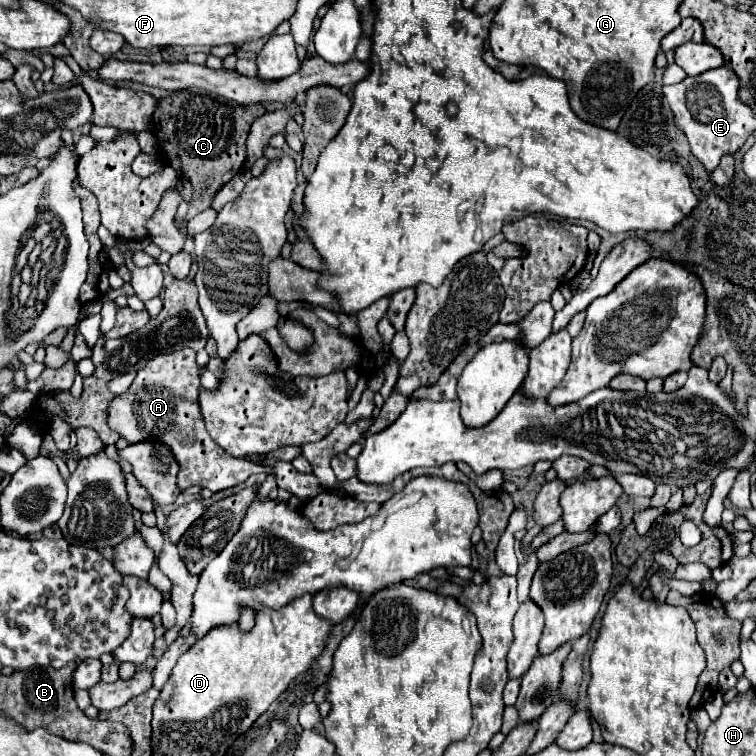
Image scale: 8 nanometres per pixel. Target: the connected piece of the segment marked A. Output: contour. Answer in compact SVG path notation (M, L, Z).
M192 348L160 354L152 358L142 370L138 370L138 376L130 386L130 390L112 400L108 412L112 430L120 432L120 436L124 436L130 444L138 440L160 440L162 444L166 444L180 462L180 474L178 474L180 490L200 484L212 492L218 492L242 484L250 474L274 472L278 478L278 488L296 494L298 498L302 498L302 502L308 502L308 498L314 498L316 494L324 492L314 474L298 474L294 466L288 462L278 462L274 468L264 468L246 458L242 460L234 458L210 438L198 406L200 366L196 364L194 354L196 352Z

